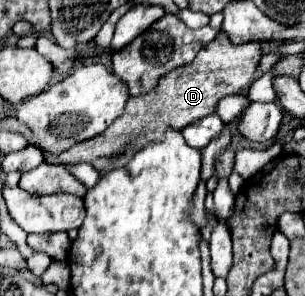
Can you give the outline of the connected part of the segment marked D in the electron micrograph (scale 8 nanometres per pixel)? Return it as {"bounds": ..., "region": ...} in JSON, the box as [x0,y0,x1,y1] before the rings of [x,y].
{"bounds":[45,31,265,175],"region":[[[219,31],[219,35],[211,43],[207,43],[191,63],[177,67],[175,71],[169,71],[167,75],[163,75],[157,81],[153,91],[137,95],[137,97],[129,97],[123,109],[123,115],[115,119],[107,127],[105,133],[93,139],[81,141],[61,155],[45,155],[45,161],[55,163],[55,165],[91,163],[101,175],[117,167],[123,167],[135,155],[135,151],[145,147],[145,143],[161,139],[167,127],[183,129],[191,125],[193,121],[215,113],[217,103],[223,97],[249,91],[259,71],[259,59],[261,59],[263,47],[265,47],[265,41],[249,41],[249,43],[233,45],[227,33]]]}

